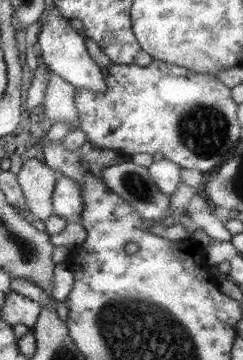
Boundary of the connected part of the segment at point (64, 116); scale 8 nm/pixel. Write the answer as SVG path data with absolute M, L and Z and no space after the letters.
M46 69L46 89L42 99L42 112L50 124L62 122L70 131L78 129L78 117L74 107L74 87L63 78Z

